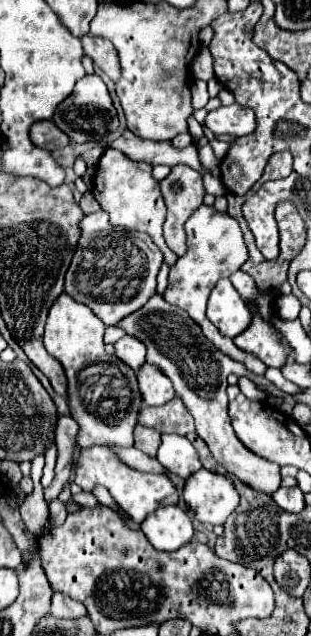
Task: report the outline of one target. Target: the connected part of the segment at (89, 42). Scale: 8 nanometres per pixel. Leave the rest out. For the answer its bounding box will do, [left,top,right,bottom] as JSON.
[81,33,119,81]

